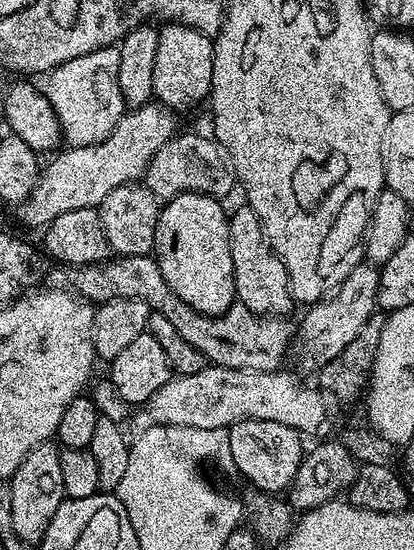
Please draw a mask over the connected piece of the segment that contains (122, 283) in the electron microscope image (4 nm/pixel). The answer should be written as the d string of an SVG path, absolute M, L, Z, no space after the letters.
M114 256L112 259L100 262L96 265L78 265L70 268L68 288L76 293L83 301L90 303L104 303L114 301L122 297L123 299L135 299L149 305L152 312L163 315L163 319L168 319L171 327L179 331L182 339L187 339L195 351L199 351L205 356L206 362L210 365L222 365L232 369L242 369L243 371L255 371L256 373L269 373L282 368L281 360L286 360L291 349L291 342L295 337L295 329L291 324L285 322L284 316L262 317L260 313L251 311L240 303L234 303L226 313L220 313L217 317L207 317L195 311L193 307L187 307L171 287L167 287L167 279L163 279L163 271L159 271L156 260L152 256L143 257L122 257Z

